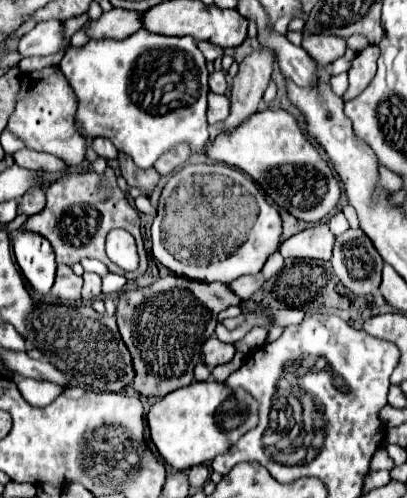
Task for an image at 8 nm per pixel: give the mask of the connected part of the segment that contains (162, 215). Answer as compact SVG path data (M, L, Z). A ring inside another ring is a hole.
M195 164L177 170L165 184L159 210L151 226L151 252L157 262L169 268L173 274L199 280L199 282L223 282L231 284L239 276L257 274L269 254L279 248L281 218L279 212L267 202L263 190L245 172L227 164Z

